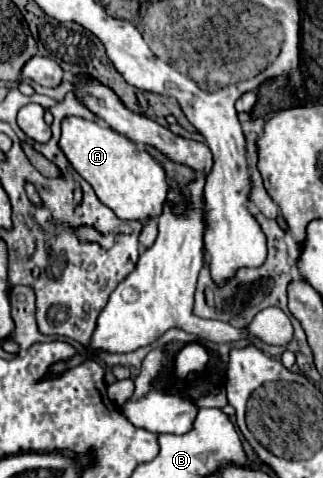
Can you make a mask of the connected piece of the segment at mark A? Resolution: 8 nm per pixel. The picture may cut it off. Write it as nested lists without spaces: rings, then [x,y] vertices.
[[[64,117],[60,127],[62,135],[58,147],[76,173],[92,185],[100,203],[110,207],[120,219],[142,221],[160,215],[168,191],[168,179],[162,165],[156,163],[146,149],[140,149],[132,139],[118,131],[82,117]]]

